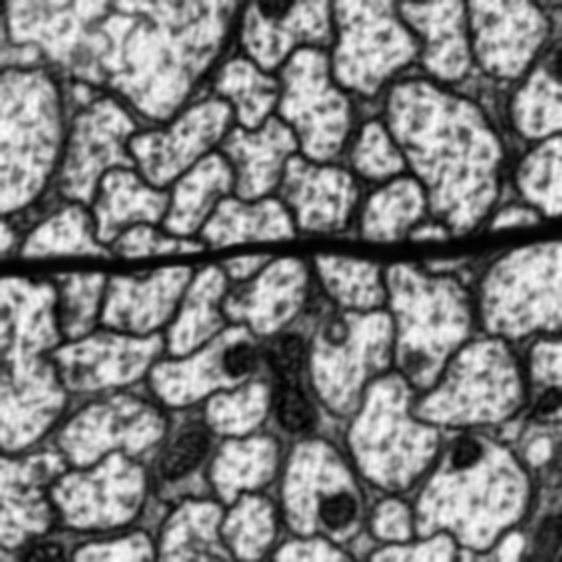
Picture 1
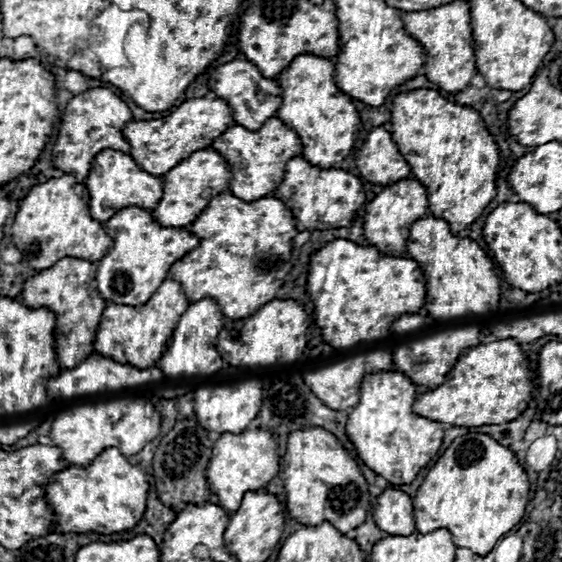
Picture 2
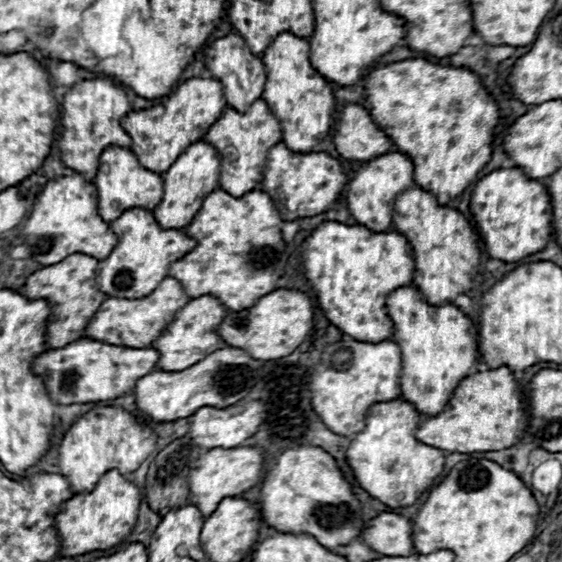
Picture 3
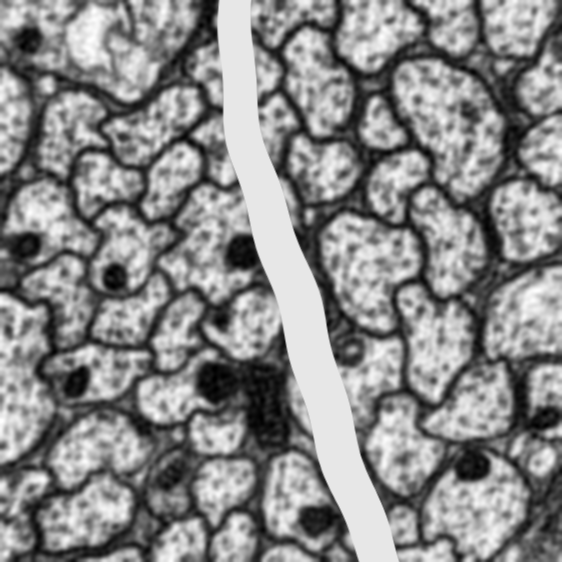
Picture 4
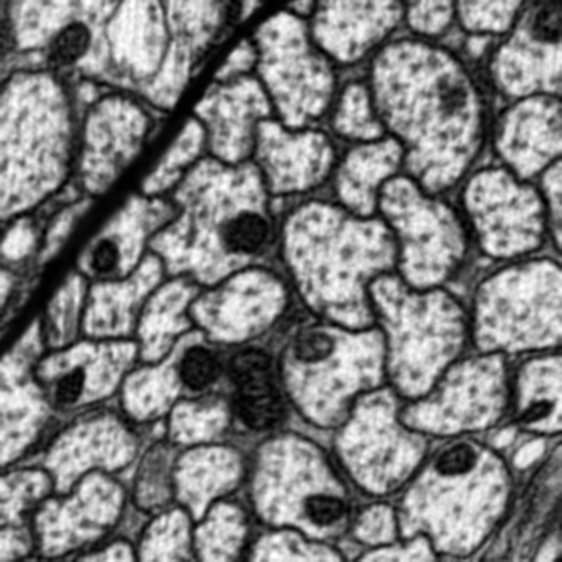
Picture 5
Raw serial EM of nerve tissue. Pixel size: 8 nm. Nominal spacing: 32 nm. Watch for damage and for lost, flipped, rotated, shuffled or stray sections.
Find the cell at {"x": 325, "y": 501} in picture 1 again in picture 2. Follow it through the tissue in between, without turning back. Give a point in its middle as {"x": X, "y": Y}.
{"x": 323, "y": 480}

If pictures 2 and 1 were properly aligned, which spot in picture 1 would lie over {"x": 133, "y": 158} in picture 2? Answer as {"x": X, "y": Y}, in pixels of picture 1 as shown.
{"x": 136, "y": 175}

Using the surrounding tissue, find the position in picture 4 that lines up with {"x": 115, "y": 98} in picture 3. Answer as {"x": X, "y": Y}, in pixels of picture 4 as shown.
{"x": 96, "y": 105}

